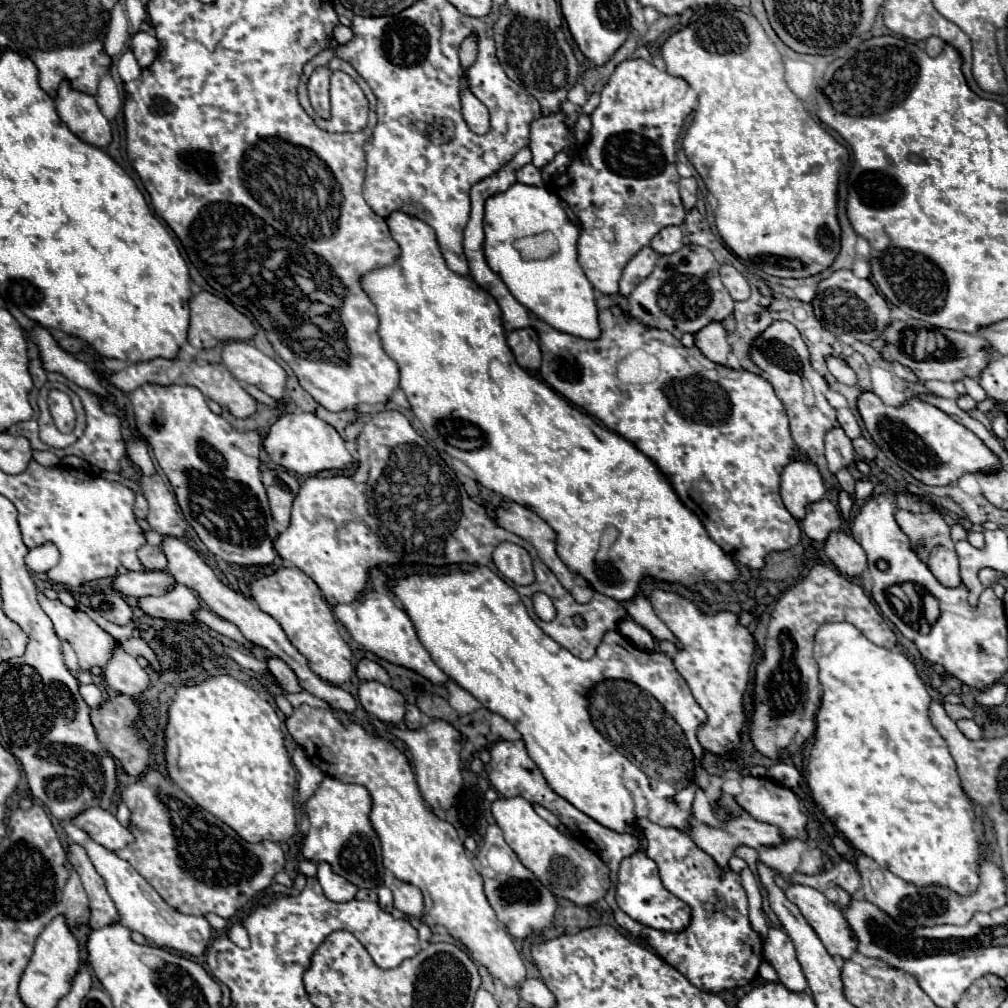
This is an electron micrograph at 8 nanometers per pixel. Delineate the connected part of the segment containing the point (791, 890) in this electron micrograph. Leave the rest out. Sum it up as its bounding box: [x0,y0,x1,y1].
[784,885,858,959]

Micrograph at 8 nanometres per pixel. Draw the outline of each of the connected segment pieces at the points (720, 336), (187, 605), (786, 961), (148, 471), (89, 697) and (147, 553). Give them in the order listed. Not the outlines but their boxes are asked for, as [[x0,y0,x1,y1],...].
[[696,321,732,363],[138,583,198,621],[764,927,808,991],[126,441,156,475],[80,683,102,707],[138,545,168,571]]

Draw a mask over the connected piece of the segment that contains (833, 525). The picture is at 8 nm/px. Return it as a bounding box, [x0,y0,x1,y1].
[802,499,842,541]

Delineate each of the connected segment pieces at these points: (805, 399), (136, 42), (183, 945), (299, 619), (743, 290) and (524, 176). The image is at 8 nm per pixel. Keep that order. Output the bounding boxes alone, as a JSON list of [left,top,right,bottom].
[[750,321,836,477],[130,31,158,67],[64,825,212,957],[252,567,352,685],[720,265,750,301],[516,163,542,185]]

